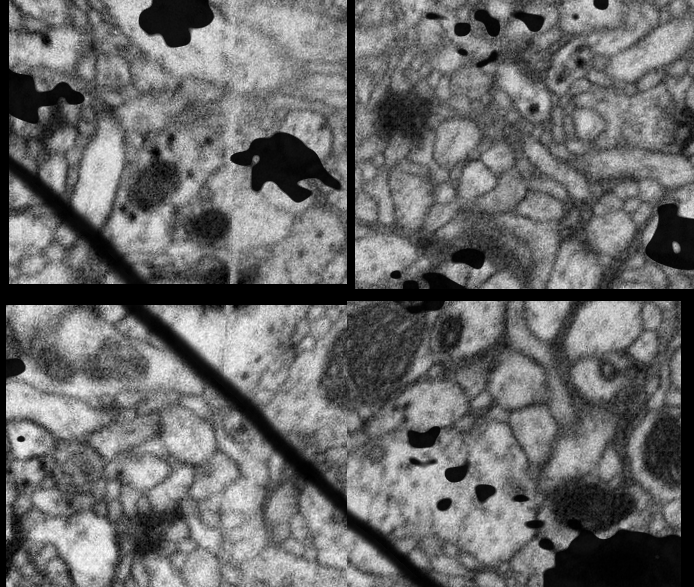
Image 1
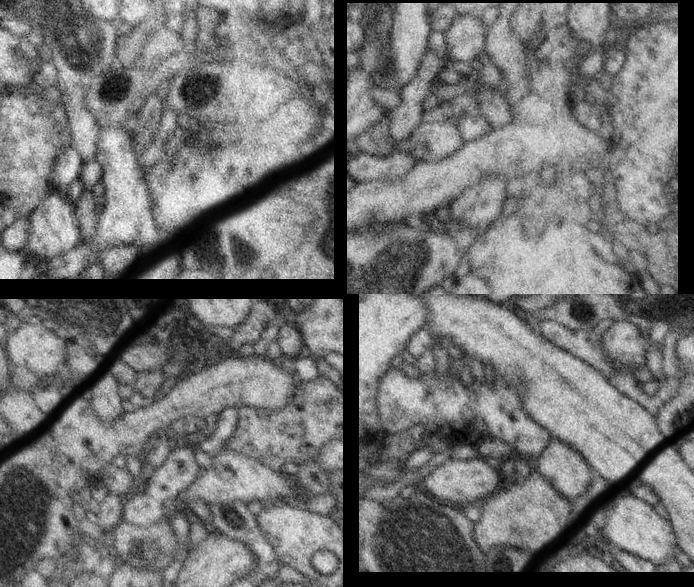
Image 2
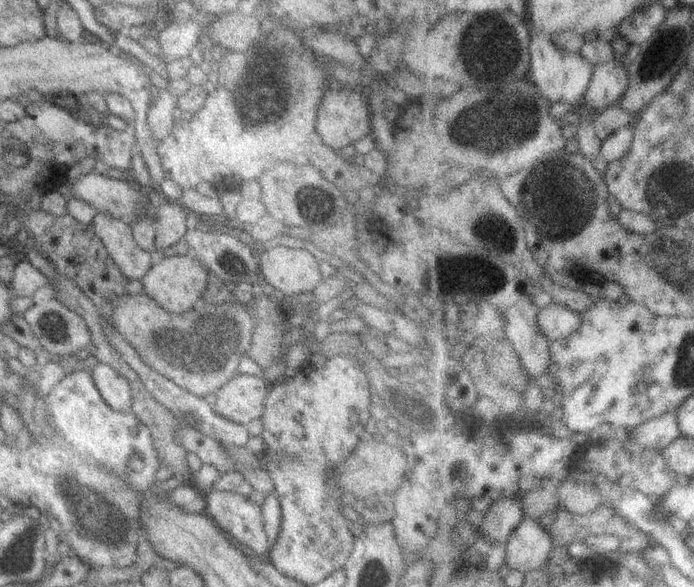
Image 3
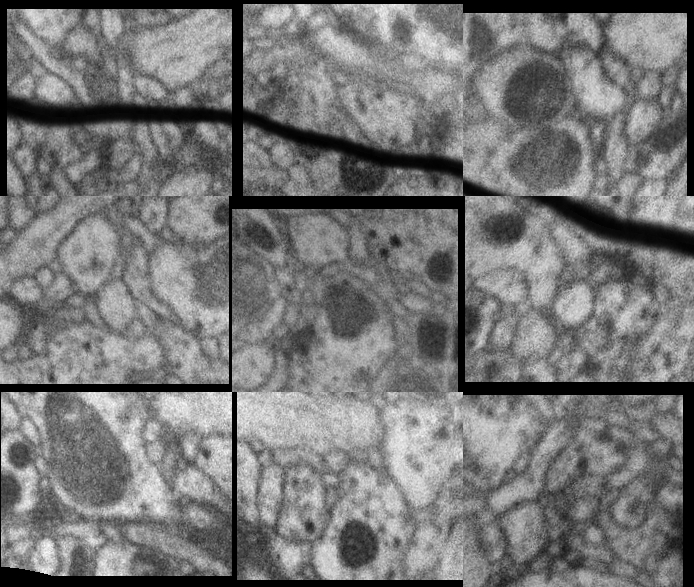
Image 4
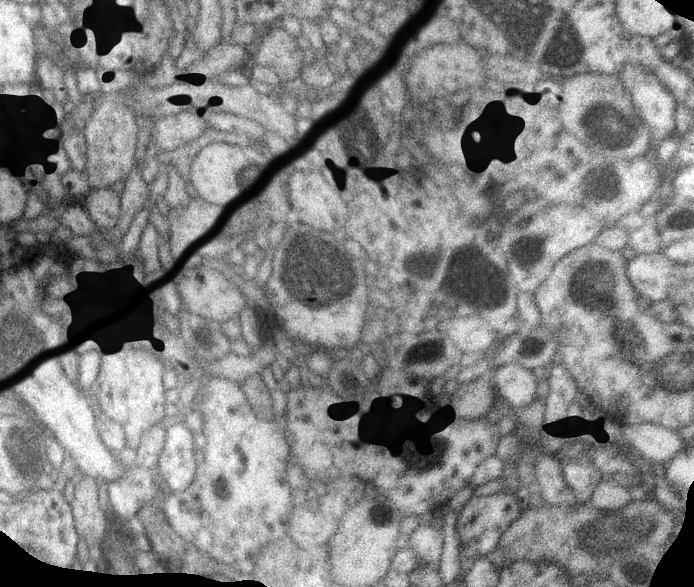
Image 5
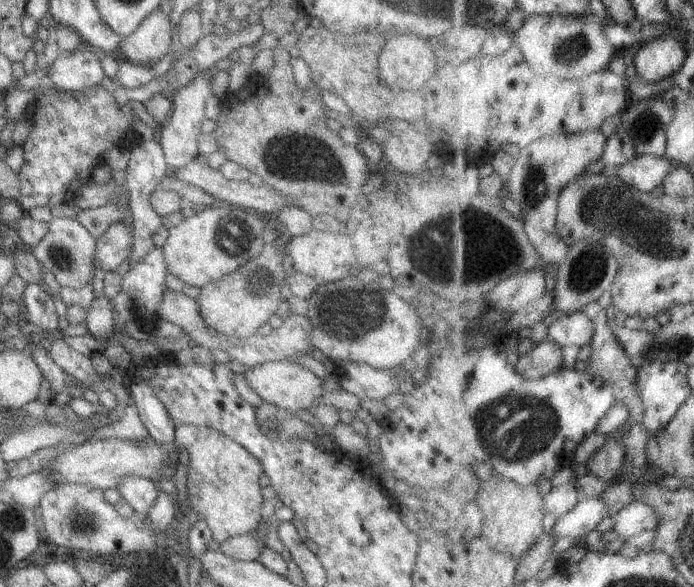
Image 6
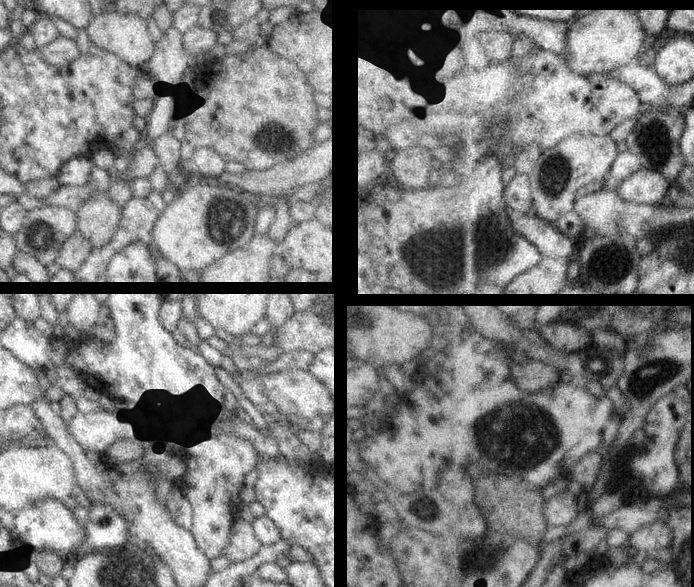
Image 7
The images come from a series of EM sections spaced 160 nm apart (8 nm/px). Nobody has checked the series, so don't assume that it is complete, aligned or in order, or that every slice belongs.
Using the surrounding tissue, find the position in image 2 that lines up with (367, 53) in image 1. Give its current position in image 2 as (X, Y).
(22, 523)

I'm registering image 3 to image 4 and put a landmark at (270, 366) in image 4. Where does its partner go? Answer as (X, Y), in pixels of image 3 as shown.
(261, 394)

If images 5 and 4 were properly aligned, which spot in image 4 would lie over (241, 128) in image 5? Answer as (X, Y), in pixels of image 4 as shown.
(205, 177)

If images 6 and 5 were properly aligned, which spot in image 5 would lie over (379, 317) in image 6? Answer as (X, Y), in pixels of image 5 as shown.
(343, 288)

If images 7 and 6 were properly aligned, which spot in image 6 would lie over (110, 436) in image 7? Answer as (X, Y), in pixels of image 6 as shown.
(123, 436)

